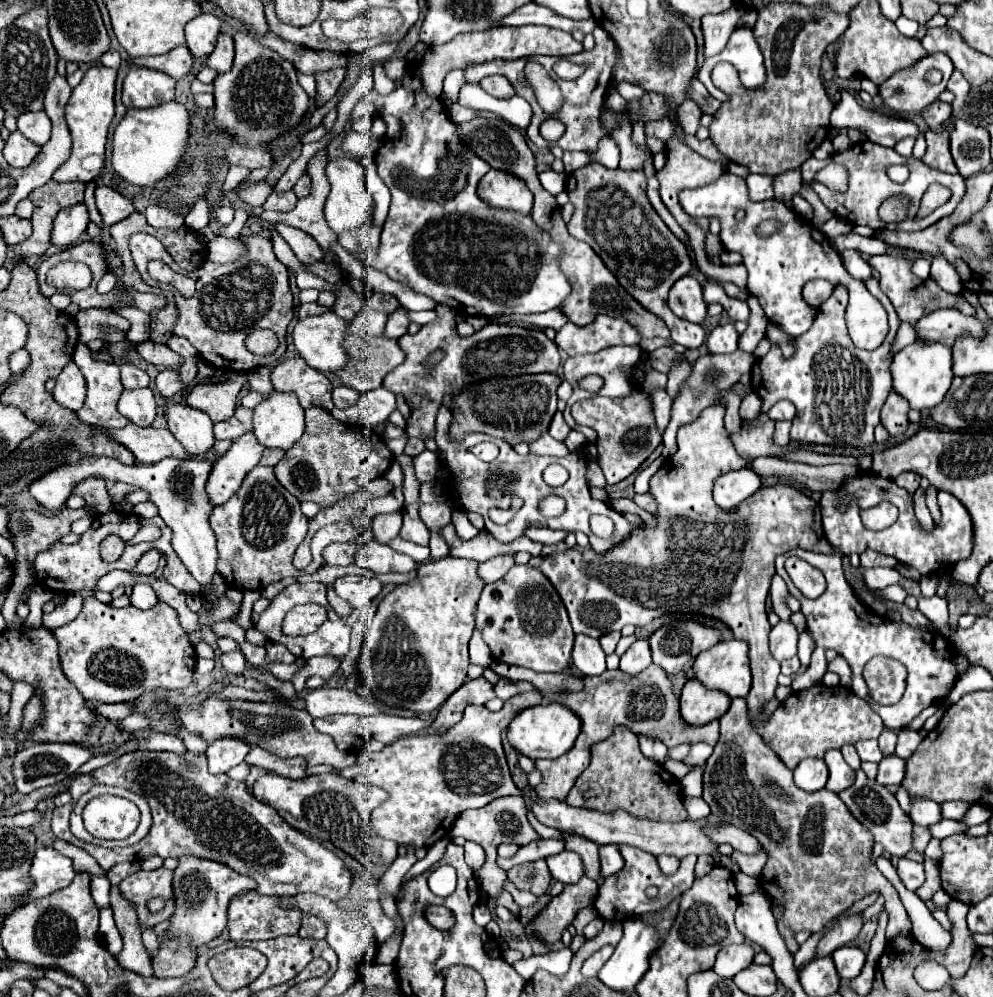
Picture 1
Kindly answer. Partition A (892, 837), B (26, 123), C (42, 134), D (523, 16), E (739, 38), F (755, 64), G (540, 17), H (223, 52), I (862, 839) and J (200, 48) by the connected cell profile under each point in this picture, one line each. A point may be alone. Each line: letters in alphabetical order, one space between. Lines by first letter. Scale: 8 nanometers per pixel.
A
B C
D G
E F
H
I
J

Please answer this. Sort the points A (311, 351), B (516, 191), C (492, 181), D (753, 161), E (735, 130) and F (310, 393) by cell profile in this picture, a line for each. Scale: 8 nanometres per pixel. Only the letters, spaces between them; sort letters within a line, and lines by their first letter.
A
B C
D E
F

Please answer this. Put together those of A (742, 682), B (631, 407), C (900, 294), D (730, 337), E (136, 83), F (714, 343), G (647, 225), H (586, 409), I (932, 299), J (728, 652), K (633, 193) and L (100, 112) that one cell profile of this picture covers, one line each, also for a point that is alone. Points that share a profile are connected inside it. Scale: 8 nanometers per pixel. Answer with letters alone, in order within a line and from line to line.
A J
B H
C I
D F
E
G K
L

